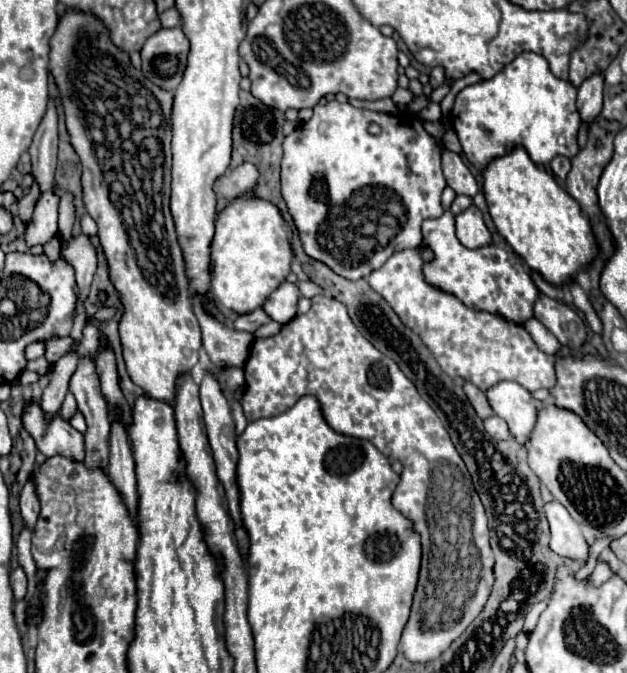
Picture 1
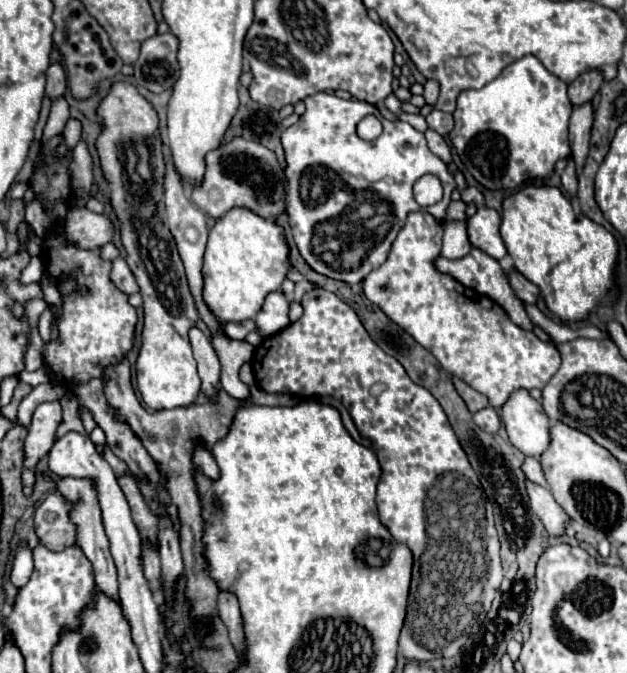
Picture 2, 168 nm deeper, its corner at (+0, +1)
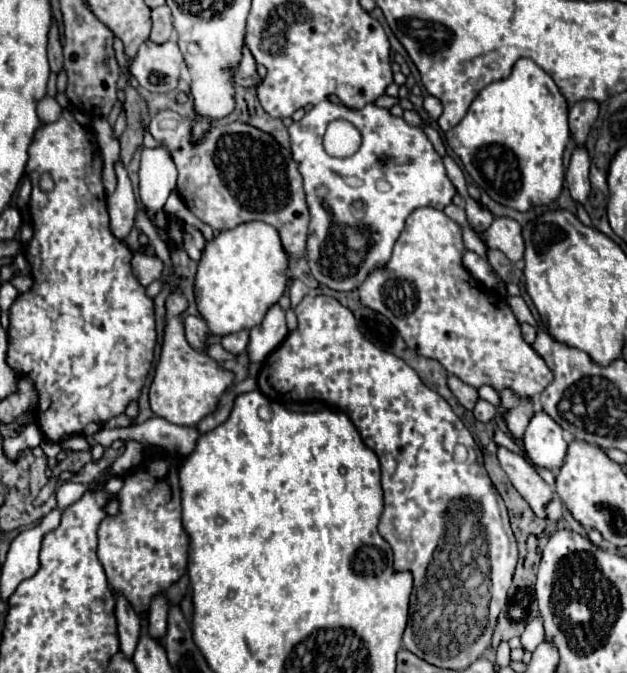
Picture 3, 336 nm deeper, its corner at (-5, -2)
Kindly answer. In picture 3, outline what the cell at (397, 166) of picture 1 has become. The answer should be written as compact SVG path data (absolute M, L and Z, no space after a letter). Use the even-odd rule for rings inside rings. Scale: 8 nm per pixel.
M322 99L316 103L306 115L288 127L292 141L292 159L298 163L298 171L304 177L304 193L310 209L310 225L308 225L308 241L306 241L306 259L314 279L336 291L354 291L364 279L374 271L384 267L390 261L392 247L404 229L406 217L418 207L434 207L444 209L452 203L456 195L454 185L446 177L444 163L440 155L434 151L422 127L414 127L406 123L402 117L394 117L388 109L370 103L362 109L350 109L344 103L332 103L330 99ZM346 119L350 121L362 135L360 149L344 159L330 157L324 151L322 137L330 121ZM362 201L362 209L356 209L354 203ZM352 255L352 257L350 257Z

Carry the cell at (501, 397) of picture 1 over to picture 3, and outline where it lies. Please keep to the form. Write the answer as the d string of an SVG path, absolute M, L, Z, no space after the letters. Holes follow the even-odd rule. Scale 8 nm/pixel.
M544 411L534 413L524 431L522 443L530 461L546 469L558 469L562 465L568 445L564 431L558 429L558 423L550 421Z

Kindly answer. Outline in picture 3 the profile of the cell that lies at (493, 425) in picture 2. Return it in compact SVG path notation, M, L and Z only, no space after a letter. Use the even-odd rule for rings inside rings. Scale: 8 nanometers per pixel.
M478 401L478 405L474 407L474 417L478 419L478 421L482 421L482 423L488 423L488 421L492 421L494 417L496 417L496 409L488 403L488 401Z

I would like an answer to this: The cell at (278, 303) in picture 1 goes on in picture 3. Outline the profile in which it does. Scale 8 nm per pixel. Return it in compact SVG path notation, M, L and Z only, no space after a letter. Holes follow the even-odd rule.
M276 303L268 309L264 321L258 327L250 329L250 345L248 345L248 355L250 361L260 363L264 361L288 335L286 327L286 317L282 307Z

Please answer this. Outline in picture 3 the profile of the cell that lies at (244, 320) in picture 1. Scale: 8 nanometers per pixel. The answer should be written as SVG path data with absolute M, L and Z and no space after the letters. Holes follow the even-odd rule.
M242 329L242 331L236 331L236 333L230 333L226 337L222 337L222 347L230 353L242 353L246 351L248 347L248 331Z

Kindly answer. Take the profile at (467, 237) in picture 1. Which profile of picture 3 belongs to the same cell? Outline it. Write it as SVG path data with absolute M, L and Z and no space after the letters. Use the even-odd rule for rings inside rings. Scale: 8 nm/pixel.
M494 217L492 225L484 231L484 241L488 249L502 251L514 263L522 259L524 253L522 225L510 217Z

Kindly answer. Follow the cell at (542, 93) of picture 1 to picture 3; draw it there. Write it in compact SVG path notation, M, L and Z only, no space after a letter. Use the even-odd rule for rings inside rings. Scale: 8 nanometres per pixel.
M518 59L510 77L484 87L472 101L464 119L454 129L446 131L444 137L452 151L460 157L474 183L484 189L496 203L518 211L528 211L532 205L558 199L564 183L562 153L570 141L568 101L554 79L532 59Z

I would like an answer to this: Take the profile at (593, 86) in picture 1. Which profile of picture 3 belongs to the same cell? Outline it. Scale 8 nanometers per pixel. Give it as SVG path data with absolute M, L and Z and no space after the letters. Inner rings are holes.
M576 147L566 171L566 183L570 189L570 195L574 201L584 203L590 193L590 181L588 181L588 169L590 169L590 157L586 147Z

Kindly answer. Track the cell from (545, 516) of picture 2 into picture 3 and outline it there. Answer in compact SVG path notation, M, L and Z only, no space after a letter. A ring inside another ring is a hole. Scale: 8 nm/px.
M498 449L498 459L506 475L510 477L516 491L528 501L532 511L546 519L546 507L554 499L554 489L528 465L526 459L522 459L516 453L510 453L508 449Z

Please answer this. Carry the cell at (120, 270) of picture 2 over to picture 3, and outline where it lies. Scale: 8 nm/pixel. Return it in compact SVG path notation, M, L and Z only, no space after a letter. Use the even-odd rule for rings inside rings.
M134 253L132 255L132 273L134 277L140 281L140 285L150 285L152 281L160 279L164 269L164 263L158 257L150 257L150 255L142 255L142 253Z

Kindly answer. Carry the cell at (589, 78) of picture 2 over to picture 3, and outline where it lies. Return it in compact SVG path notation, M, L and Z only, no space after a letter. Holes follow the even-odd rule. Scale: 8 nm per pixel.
M584 99L570 107L570 117L568 117L570 135L576 145L586 143L588 131L592 127L592 123L596 121L596 117L598 117L598 101L594 101L594 99Z

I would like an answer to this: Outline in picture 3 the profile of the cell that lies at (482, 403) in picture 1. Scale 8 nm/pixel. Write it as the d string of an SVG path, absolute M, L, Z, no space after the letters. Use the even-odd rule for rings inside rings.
M454 375L448 377L448 387L452 389L452 393L456 395L456 399L458 399L468 411L472 411L474 405L476 405L476 401L480 399L480 397L478 397L478 391L476 391L474 387L462 383L462 381L460 381L458 377L454 377Z

